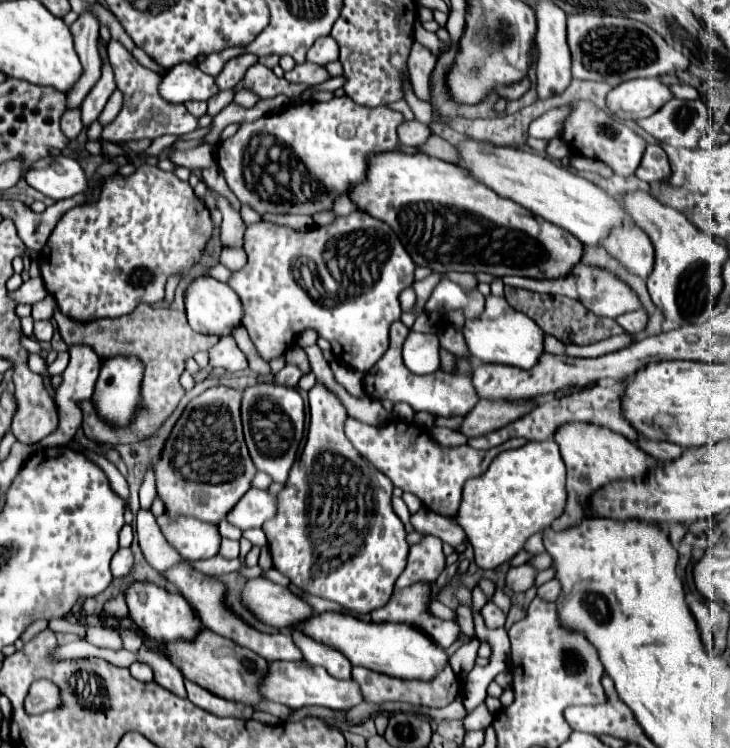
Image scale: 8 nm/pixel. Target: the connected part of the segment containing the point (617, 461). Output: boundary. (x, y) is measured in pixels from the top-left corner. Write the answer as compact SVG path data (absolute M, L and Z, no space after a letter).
M567 423L561 425L559 431L555 431L553 441L559 445L561 457L567 465L567 505L559 519L551 523L555 531L561 531L565 527L575 525L581 517L589 515L589 497L599 487L617 481L617 479L639 479L645 477L655 465L659 465L657 459L647 457L639 447L635 447L633 441L623 437L621 433L615 433L611 429L591 425L591 423Z

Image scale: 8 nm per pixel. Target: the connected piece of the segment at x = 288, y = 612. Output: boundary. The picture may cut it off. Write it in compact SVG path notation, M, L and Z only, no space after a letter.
M265 577L249 579L241 591L241 601L259 621L279 629L311 617L311 607L301 597Z

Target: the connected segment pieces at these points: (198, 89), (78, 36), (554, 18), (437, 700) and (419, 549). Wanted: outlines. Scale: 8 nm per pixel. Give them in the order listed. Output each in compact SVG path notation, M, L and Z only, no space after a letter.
M179 63L163 77L159 93L169 103L207 101L219 93L219 87L215 77L203 73L195 63Z
M83 13L71 27L75 51L83 65L83 75L79 81L67 91L67 109L77 109L87 93L93 89L95 81L101 77L101 59L97 53L97 37L99 37L99 23L91 13Z
M539 1L537 5L537 97L539 99L549 99L553 95L561 95L569 83L571 83L571 53L567 47L567 37L565 37L565 11L561 11L557 5L549 1Z
M447 665L445 669L441 669L441 673L437 673L435 679L431 681L417 681L417 679L399 679L399 677L389 677L389 675L383 675L383 673L375 673L371 669L365 669L365 667L353 667L353 679L359 683L361 687L361 695L363 695L363 701L367 703L387 703L387 701L403 701L403 703L409 703L409 705L421 705L421 707L433 707L433 709L439 709L439 707L445 707L449 705L457 693L461 695L461 689L463 689L463 683L461 679L453 673L451 665Z
M425 535L417 545L409 549L407 565L399 575L395 587L403 589L417 581L435 581L445 569L445 555L441 549L441 539Z

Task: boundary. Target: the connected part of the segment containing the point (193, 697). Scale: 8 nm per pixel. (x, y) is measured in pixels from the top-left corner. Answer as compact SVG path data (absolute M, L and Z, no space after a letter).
M185 681L185 687L187 687L191 703L195 703L197 707L201 707L217 717L235 717L235 719L245 719L245 721L253 717L253 709L249 709L243 703L235 703L235 701L227 701L223 697L217 697L211 691L207 691L191 681Z

